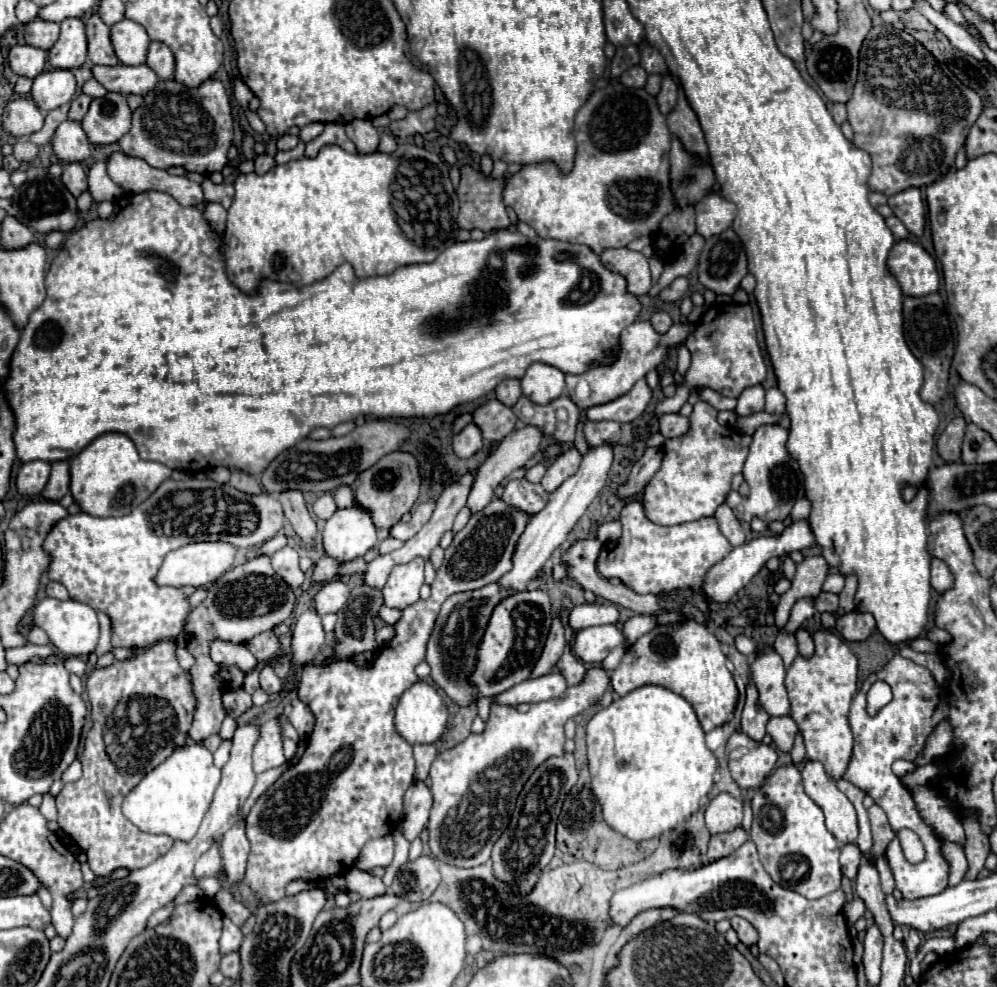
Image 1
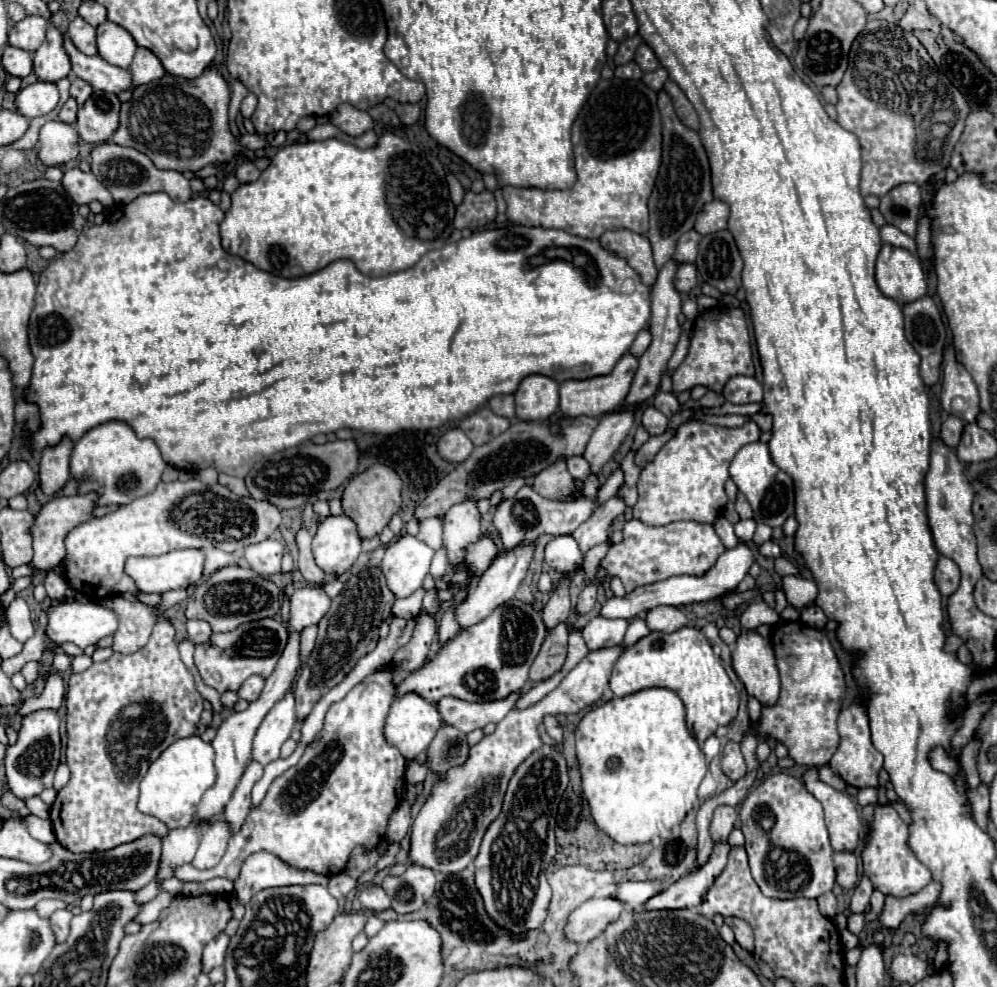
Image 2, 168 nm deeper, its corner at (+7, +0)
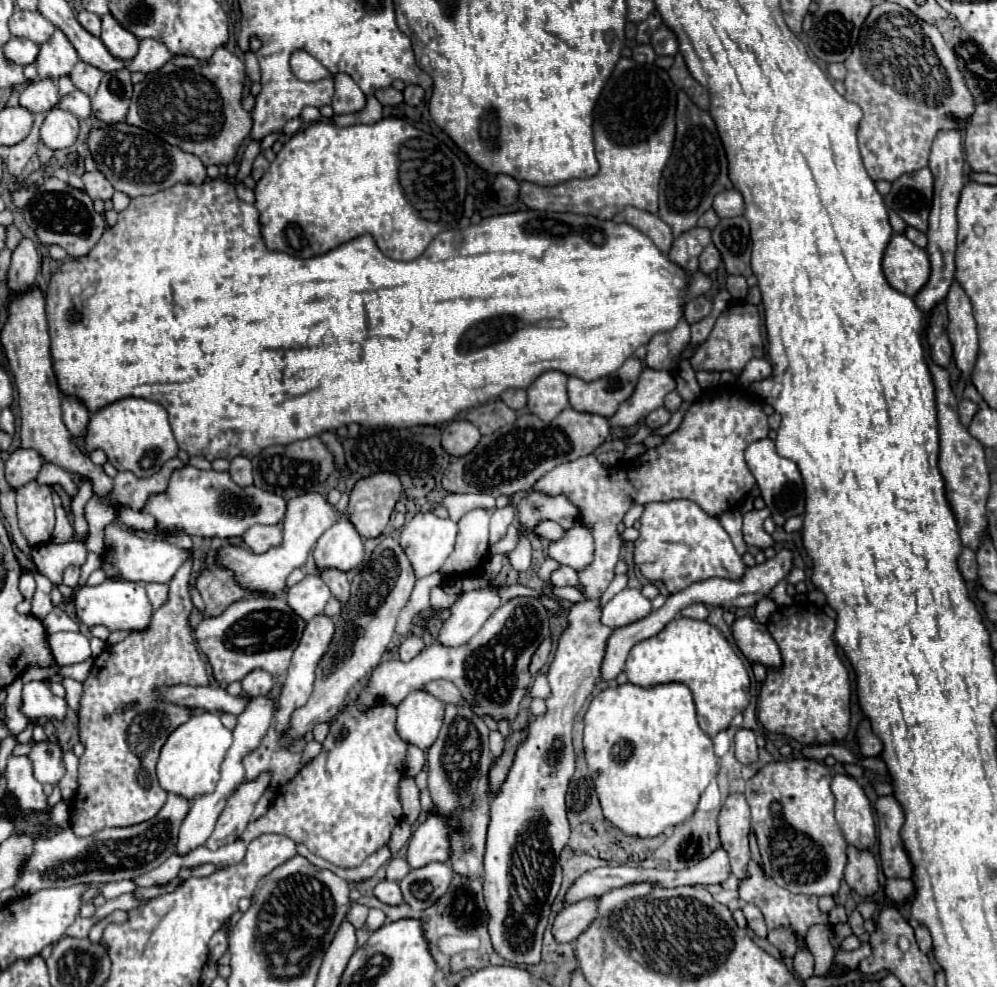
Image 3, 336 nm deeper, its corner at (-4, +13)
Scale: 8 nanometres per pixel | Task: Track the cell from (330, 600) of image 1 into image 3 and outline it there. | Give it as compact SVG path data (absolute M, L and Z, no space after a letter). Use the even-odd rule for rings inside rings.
M306 575L300 583L288 589L288 605L304 621L310 621L312 617L324 613L330 597L332 593L328 591L328 585L320 579L320 575Z

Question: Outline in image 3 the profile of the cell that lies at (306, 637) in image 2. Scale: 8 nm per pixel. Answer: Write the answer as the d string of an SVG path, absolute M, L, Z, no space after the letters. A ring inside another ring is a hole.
M316 615L314 619L310 619L306 623L306 629L302 633L302 639L292 655L292 663L288 667L288 675L284 679L284 685L282 685L282 693L280 693L280 707L276 707L276 713L274 713L274 727L276 727L276 733L278 735L284 735L284 731L288 731L288 723L292 719L292 711L300 709L310 693L312 693L312 683L314 683L314 669L316 665L320 663L322 655L326 653L328 649L328 643L334 635L334 621L328 617L328 615Z

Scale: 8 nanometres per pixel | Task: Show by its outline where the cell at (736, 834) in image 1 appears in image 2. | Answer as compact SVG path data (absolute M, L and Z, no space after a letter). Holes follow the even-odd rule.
M715 844L713 856L705 866L685 874L681 880L667 886L661 894L653 896L643 908L645 910L661 910L661 908L671 908L671 910L691 908L691 910L695 910L695 908L699 908L699 904L703 902L713 880L723 872L729 850L731 850L729 844Z

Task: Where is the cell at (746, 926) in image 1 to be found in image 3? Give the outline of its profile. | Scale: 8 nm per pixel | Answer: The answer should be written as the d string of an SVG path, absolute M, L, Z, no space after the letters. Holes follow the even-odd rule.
M746 903L744 907L742 907L742 913L744 913L744 917L746 917L746 921L748 921L748 927L758 935L758 937L766 937L766 925L764 925L764 915L762 915L762 911L756 907L756 905L752 905L752 903Z

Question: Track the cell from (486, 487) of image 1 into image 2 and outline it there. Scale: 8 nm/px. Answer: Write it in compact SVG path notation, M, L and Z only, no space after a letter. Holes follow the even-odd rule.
M471 500L453 506L445 514L443 528L445 528L443 546L447 550L449 564L463 562L467 546L475 544L481 538L481 518L477 506Z

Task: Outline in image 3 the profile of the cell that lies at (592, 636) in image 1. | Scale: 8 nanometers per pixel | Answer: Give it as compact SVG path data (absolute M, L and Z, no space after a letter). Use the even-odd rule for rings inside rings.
M624 589L602 609L600 621L606 627L618 629L644 619L650 611L650 601L640 593L640 589Z

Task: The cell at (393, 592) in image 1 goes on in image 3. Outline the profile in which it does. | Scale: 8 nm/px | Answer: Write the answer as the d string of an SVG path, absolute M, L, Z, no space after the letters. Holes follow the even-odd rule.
M432 511L414 515L414 519L402 527L398 543L404 549L404 553L408 555L416 579L422 579L422 577L430 575L430 573L438 571L444 565L446 557L454 549L456 533L458 533L458 527L456 527L456 523L452 519L438 519Z

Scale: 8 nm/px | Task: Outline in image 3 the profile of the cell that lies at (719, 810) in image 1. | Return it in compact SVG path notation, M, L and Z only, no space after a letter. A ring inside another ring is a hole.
M730 793L718 815L720 843L730 857L732 873L738 879L746 877L746 863L750 857L748 833L750 833L750 807L744 793Z

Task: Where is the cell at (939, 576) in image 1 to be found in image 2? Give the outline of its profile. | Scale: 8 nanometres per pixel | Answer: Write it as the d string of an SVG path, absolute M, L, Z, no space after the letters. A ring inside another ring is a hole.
M941 556L939 562L937 562L935 580L937 580L937 586L939 586L941 594L943 594L943 596L951 596L951 594L959 588L959 580L961 580L959 566L957 566L951 558Z

